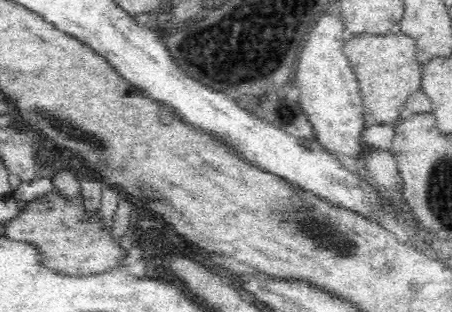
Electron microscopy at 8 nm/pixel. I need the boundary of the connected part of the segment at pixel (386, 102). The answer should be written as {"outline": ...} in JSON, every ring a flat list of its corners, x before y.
{"outline":[[403,31,372,35,364,33,345,41,343,51,356,73,362,95,365,128,378,124,396,124,404,116,408,97,421,89,422,64,416,57,414,39]]}

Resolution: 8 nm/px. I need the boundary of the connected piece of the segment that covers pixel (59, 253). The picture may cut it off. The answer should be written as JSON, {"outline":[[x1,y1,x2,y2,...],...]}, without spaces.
{"outline":[[54,191,48,198,38,198,21,203,20,214,14,220,4,224,4,237,36,245,39,249,39,254,43,257,44,265,54,269,54,271,66,276,90,276,120,268,119,264,127,256,127,251,120,248,120,242,118,242,118,239,114,239,112,231,106,231,101,222,100,211,96,211,93,215,90,211,86,211,86,207,82,203,81,194,75,199,68,199,68,197,64,197]]}

